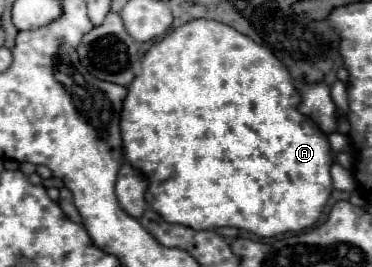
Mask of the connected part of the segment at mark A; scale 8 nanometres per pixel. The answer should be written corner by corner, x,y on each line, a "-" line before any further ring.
195,19
177,27
175,31
165,35
163,41
155,43
145,53
141,61
141,71
129,87
121,117
123,117
121,133
123,133
125,157
131,165
135,165
139,171
143,171
149,177
149,189
145,199
165,221
187,225
191,229
237,227
237,229
255,233
257,237
277,237
283,233
299,233
307,227
313,227
319,221
323,207
333,191
329,171
335,157
333,157
327,133
323,133
307,115
299,111
299,93
291,81
287,67
281,65
281,61
267,47
257,45
255,41
251,41
251,37
239,33
237,29
225,23

